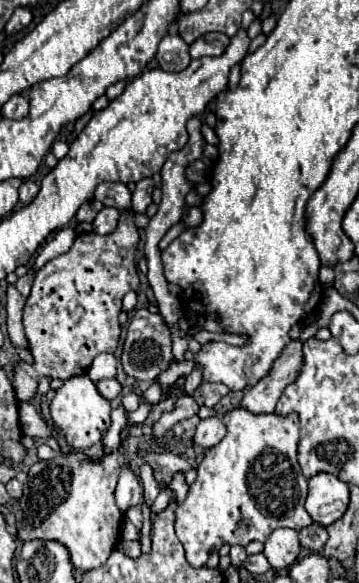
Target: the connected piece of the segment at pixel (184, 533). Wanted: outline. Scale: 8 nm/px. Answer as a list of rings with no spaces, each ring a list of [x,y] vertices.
[[[234,409],[230,413],[200,411],[200,417],[220,417],[226,425],[226,437],[206,451],[186,499],[176,503],[176,535],[192,567],[204,567],[210,551],[224,543],[246,547],[252,541],[264,543],[280,527],[300,531],[312,525],[304,509],[308,483],[296,461],[300,423],[294,413],[278,417],[276,413],[252,415]]]

